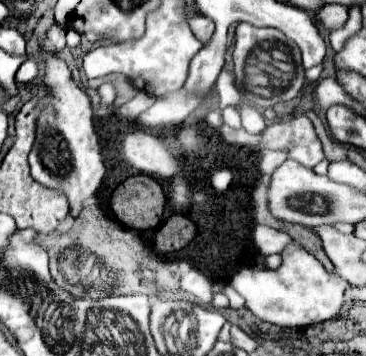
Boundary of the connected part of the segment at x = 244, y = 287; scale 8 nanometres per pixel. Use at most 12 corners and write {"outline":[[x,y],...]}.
{"outline":[[296,242],[276,270],[232,286],[260,320],[304,328],[334,318],[348,282]]}

